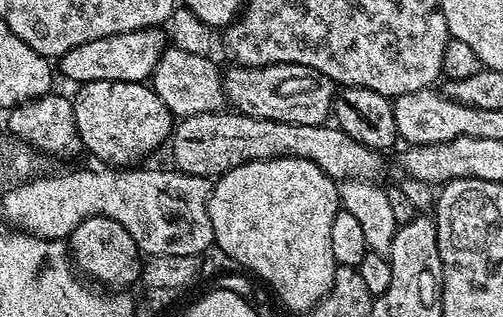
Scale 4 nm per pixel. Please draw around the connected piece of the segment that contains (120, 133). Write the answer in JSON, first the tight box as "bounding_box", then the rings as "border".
{"bounding_box":[72,82,174,168],"border":[[[85,82],[74,94],[72,107],[81,147],[112,168],[128,168],[151,150],[167,143],[174,129],[174,115],[151,85],[142,82]]]}

